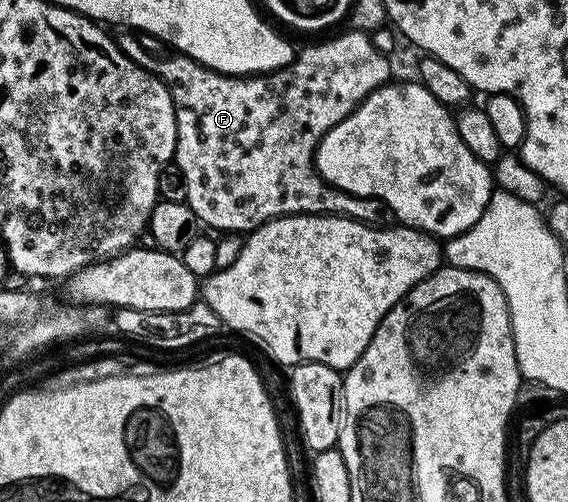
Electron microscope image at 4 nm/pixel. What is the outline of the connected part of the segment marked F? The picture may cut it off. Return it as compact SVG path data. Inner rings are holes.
M346 29L341 35L334 36L333 39L312 43L309 47L302 48L301 51L299 48L295 52L292 62L286 64L282 69L270 71L267 75L246 76L223 75L217 71L211 71L209 67L195 63L190 56L179 53L168 53L165 59L155 59L146 48L140 47L139 41L135 38L139 39L132 33L124 33L124 36L119 36L120 49L126 57L135 61L137 67L151 71L170 89L170 97L174 101L174 117L176 118L174 167L180 170L180 175L184 178L185 196L183 195L183 198L188 207L194 209L197 219L205 228L213 227L213 229L208 229L216 233L247 233L263 225L267 219L276 219L279 215L344 215L347 219L357 219L359 223L373 225L388 225L393 222L392 210L380 199L363 199L361 195L351 195L345 191L339 191L336 187L330 186L316 171L316 150L322 137L326 137L326 133L330 133L330 129L334 129L334 125L338 125L338 121L345 119L367 95L374 93L379 87L389 82L391 75L388 74L392 71L391 65L388 64L391 63L389 56L378 53L378 49L374 49L371 34Z

